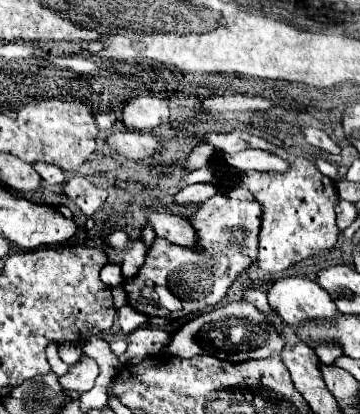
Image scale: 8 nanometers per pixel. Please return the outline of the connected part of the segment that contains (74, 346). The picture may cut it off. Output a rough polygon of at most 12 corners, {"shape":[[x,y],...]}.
{"shape":[[79,343],[59,347],[59,359],[75,365],[83,351]]}

